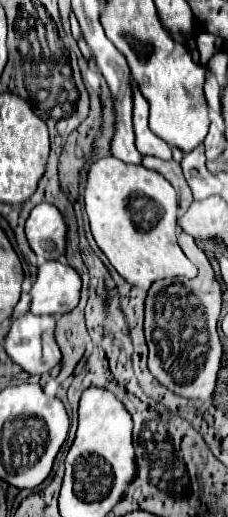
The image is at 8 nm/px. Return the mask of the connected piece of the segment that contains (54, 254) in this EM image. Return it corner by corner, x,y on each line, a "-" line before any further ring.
38,204
26,220
26,238
38,258
58,260
66,254
66,222
54,204

